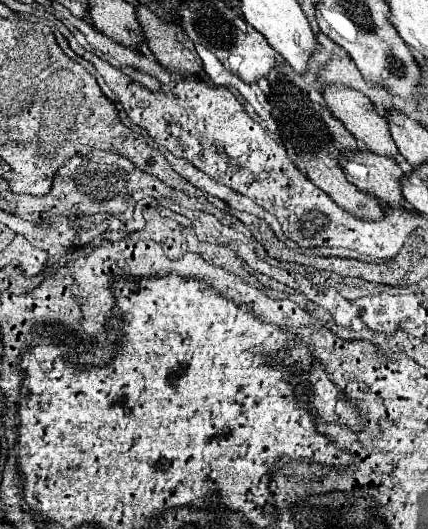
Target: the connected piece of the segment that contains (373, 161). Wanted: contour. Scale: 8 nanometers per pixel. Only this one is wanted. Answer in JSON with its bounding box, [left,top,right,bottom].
[350,149,404,207]

